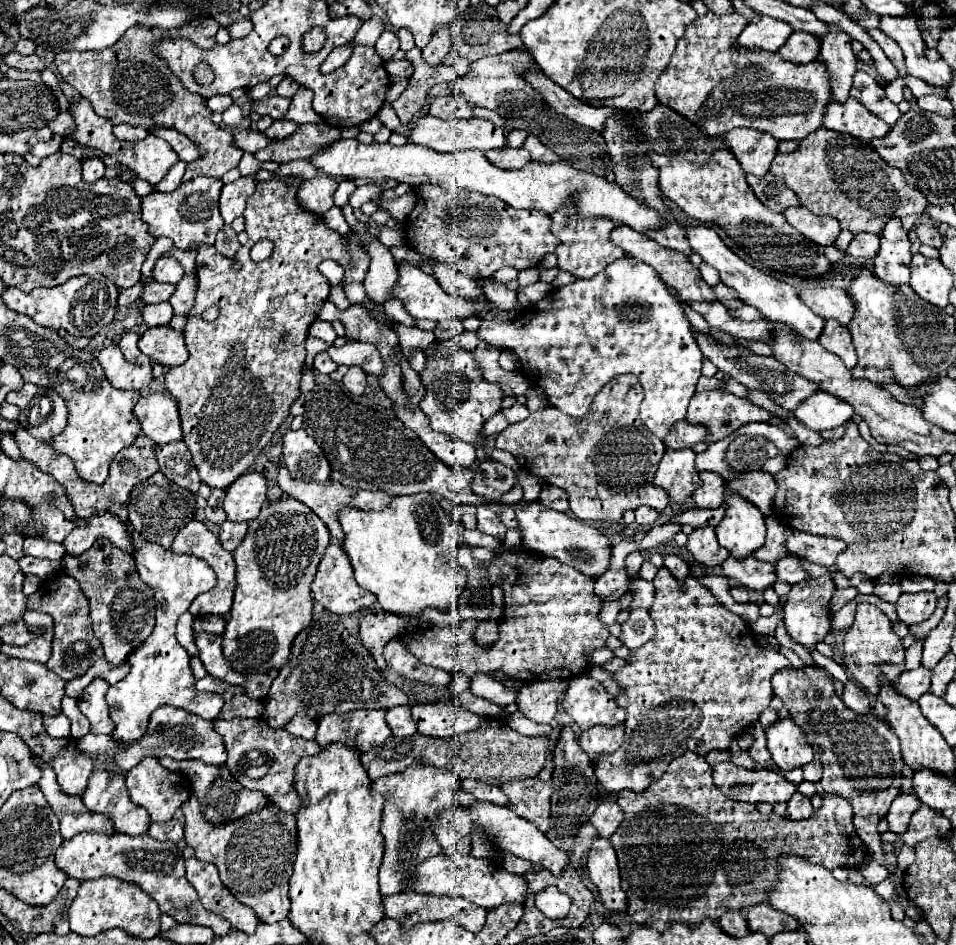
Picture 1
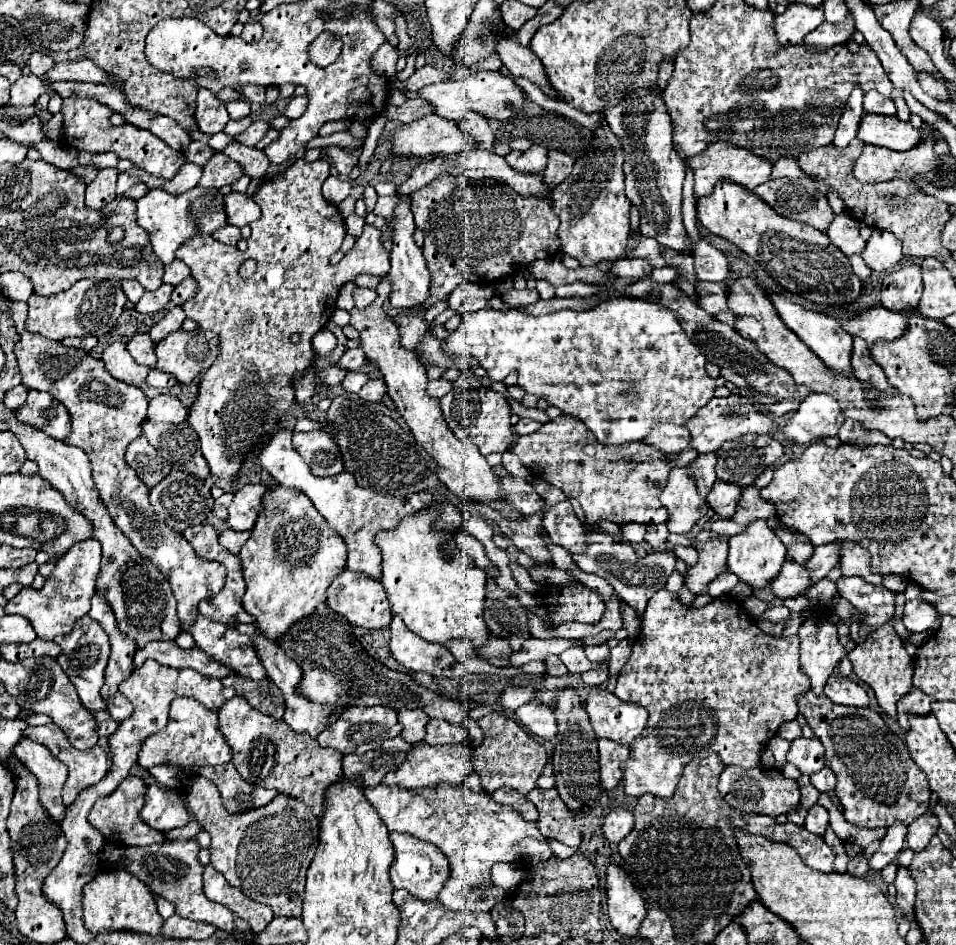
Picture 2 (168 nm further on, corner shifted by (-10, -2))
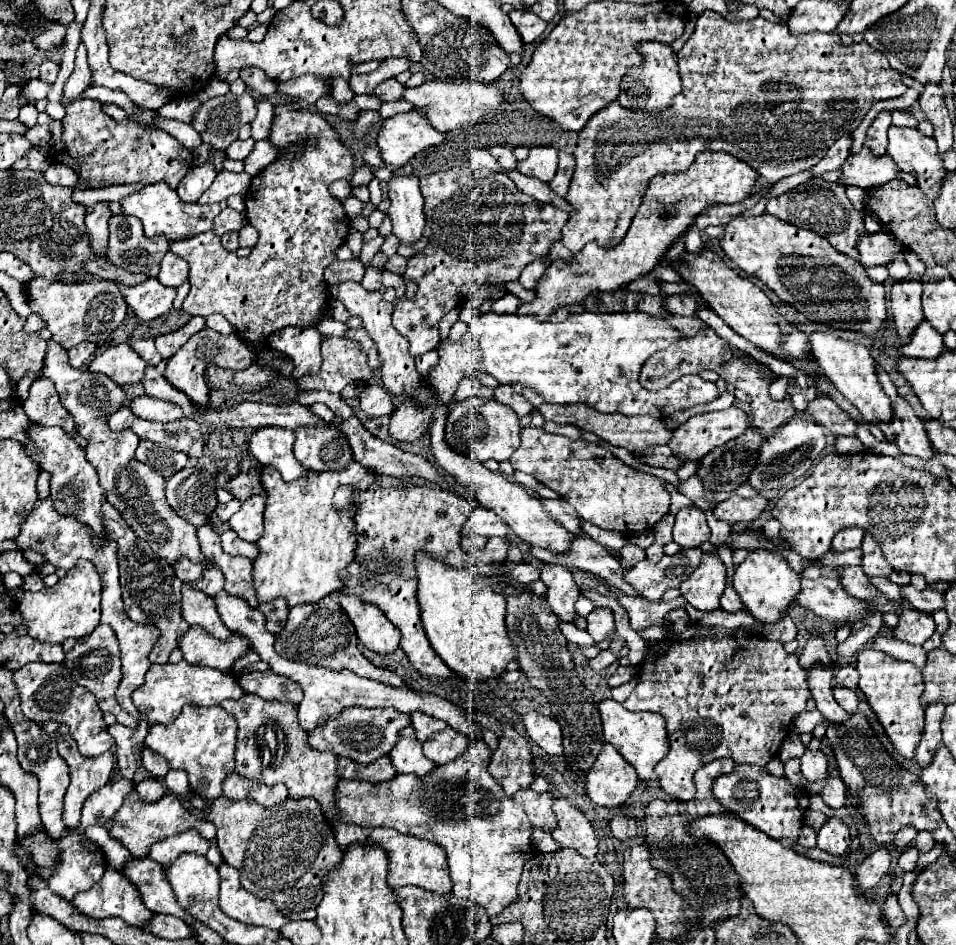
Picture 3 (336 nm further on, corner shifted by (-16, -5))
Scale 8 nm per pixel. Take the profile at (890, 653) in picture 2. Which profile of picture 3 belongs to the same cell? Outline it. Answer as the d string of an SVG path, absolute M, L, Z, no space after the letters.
M862 649L858 653L856 669L860 673L858 687L868 697L868 703L878 715L880 723L884 725L890 741L906 759L912 759L914 747L920 741L924 725L924 709L920 705L924 681L920 669L908 661L900 661L884 651L874 651L874 649Z

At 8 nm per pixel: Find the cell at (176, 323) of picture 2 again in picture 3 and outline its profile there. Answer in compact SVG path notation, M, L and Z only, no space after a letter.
M192 317L184 327L176 329L172 333L156 337L156 349L162 355L162 359L168 359L176 351L176 347L180 347L182 343L186 343L202 327L204 327L204 319L202 317Z

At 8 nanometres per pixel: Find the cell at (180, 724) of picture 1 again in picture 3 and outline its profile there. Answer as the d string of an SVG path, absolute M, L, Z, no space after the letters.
M184 705L178 719L164 727L150 727L146 735L146 747L168 761L170 769L182 769L188 773L188 781L194 793L202 799L222 795L220 783L234 771L234 745L236 745L236 721L220 707L196 707Z

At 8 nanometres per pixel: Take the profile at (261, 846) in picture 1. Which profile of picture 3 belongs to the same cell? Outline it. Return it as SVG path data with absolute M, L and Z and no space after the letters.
M216 797L206 801L202 817L216 825L216 843L224 863L240 873L240 883L258 899L272 901L286 919L316 919L316 907L322 895L322 877L340 863L342 849L336 845L334 831L320 811L316 799L284 799L274 807L260 807L254 801L232 801Z

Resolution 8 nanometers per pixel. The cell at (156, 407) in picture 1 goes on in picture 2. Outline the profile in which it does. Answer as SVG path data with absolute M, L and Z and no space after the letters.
M160 394L148 402L148 420L150 422L184 422L188 416L186 406L176 396Z

